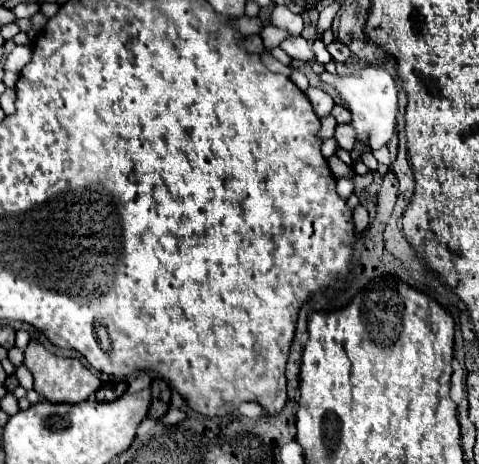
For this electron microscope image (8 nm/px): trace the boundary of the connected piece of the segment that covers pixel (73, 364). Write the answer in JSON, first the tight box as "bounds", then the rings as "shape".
{"bounds":[23,341,101,403],"shape":[[[29,341],[29,345],[27,345],[23,355],[25,355],[23,365],[31,371],[33,381],[35,381],[33,389],[43,399],[47,399],[51,403],[81,403],[89,395],[93,395],[99,389],[99,385],[101,385],[101,381],[79,359],[55,357],[39,341]]]}

